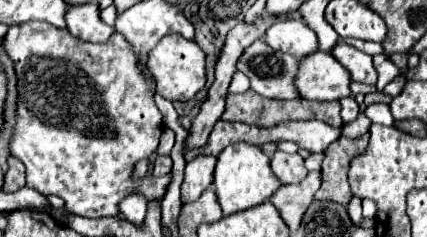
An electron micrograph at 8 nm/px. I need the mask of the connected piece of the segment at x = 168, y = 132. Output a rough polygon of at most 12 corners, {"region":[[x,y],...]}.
{"region":[[164,128],[156,154],[170,155],[175,133]]}

